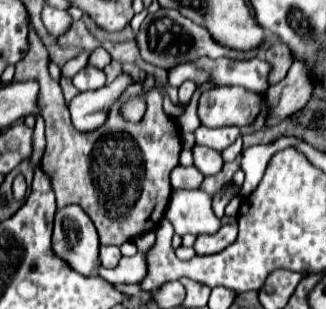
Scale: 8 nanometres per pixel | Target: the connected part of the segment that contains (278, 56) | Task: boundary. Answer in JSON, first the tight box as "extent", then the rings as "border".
{"extent":[265,41,293,85],"border":[[[277,41],[273,47],[269,47],[269,51],[265,53],[265,59],[267,59],[267,63],[273,65],[273,71],[269,71],[269,85],[279,83],[287,75],[289,67],[293,63],[289,47],[281,41]]]}

